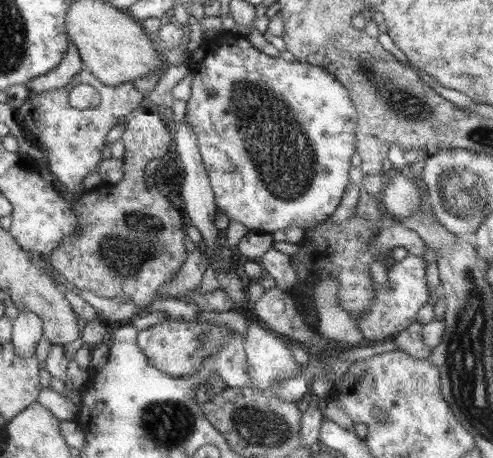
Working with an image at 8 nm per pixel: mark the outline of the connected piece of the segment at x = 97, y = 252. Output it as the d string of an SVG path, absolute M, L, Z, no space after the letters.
M143 96L137 110L119 119L122 123L126 123L126 131L120 139L124 142L126 150L126 155L122 159L124 179L118 184L102 182L96 188L86 192L84 196L80 196L73 210L78 228L83 228L82 233L72 239L69 236L65 237L60 245L45 257L48 266L52 270L58 270L76 288L90 290L104 298L130 296L130 300L140 308L139 313L148 313L149 311L145 309L152 306L154 300L162 299L156 298L158 290L164 284L168 284L172 276L176 276L176 272L182 268L188 255L184 244L188 223L184 220L184 214L174 208L172 202L163 196L155 185L146 186L144 180L146 165L154 159L164 157L168 153L168 146L173 141L166 128L166 120L160 118L160 112L162 108L151 102L149 96Z

